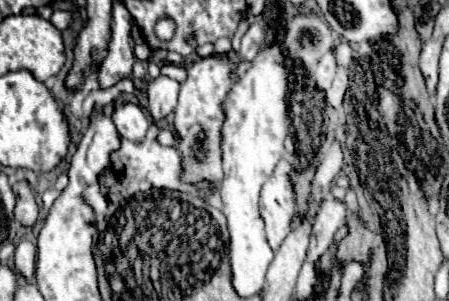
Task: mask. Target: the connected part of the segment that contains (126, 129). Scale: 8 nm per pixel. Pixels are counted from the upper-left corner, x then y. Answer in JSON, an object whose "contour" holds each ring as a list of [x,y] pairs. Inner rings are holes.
{"contour":[[[122,104],[114,108],[112,122],[116,124],[116,130],[120,132],[120,136],[126,140],[132,140],[134,144],[140,144],[140,140],[144,140],[150,126],[146,114],[138,104]]]}

